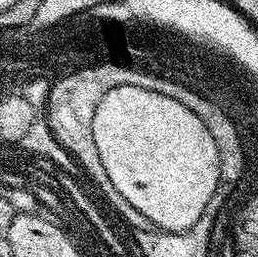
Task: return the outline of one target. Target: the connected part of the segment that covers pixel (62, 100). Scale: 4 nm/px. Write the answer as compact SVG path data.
M101 66L100 69L85 70L85 73L74 74L71 78L65 76L63 80L55 83L43 107L44 125L46 127L49 125L54 140L93 177L98 192L117 209L118 216L127 225L141 230L137 232L145 232L151 226L147 216L143 216L143 212L131 208L131 204L127 204L127 200L123 200L123 196L119 196L115 184L111 184L111 180L107 176L107 168L103 168L103 160L99 160L99 147L95 145L95 132L93 131L95 108L99 108L99 100L103 100L103 96L107 96L107 92L111 92L111 88L120 86L154 90L159 92L159 96L171 96L171 100L179 100L179 104L183 104L183 108L191 108L191 112L195 112L195 116L199 116L199 120L203 120L207 132L211 132L211 140L215 140L215 146L221 146L219 152L221 158L237 159L241 155L241 150L238 147L237 134L234 133L233 126L229 125L228 118L225 118L220 110L209 105L209 102L202 101L202 98L190 93L189 90L182 89L181 86L173 85L173 82L161 81L161 78L152 78L148 74L137 74L132 70L118 69L116 66Z

